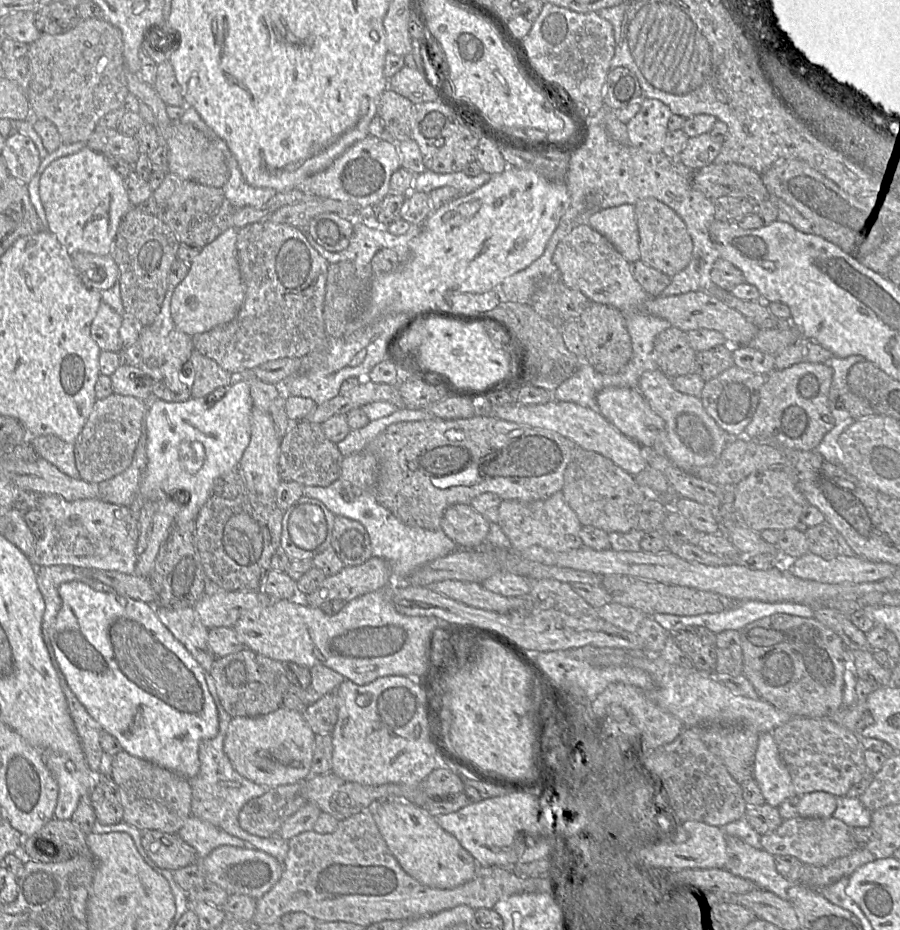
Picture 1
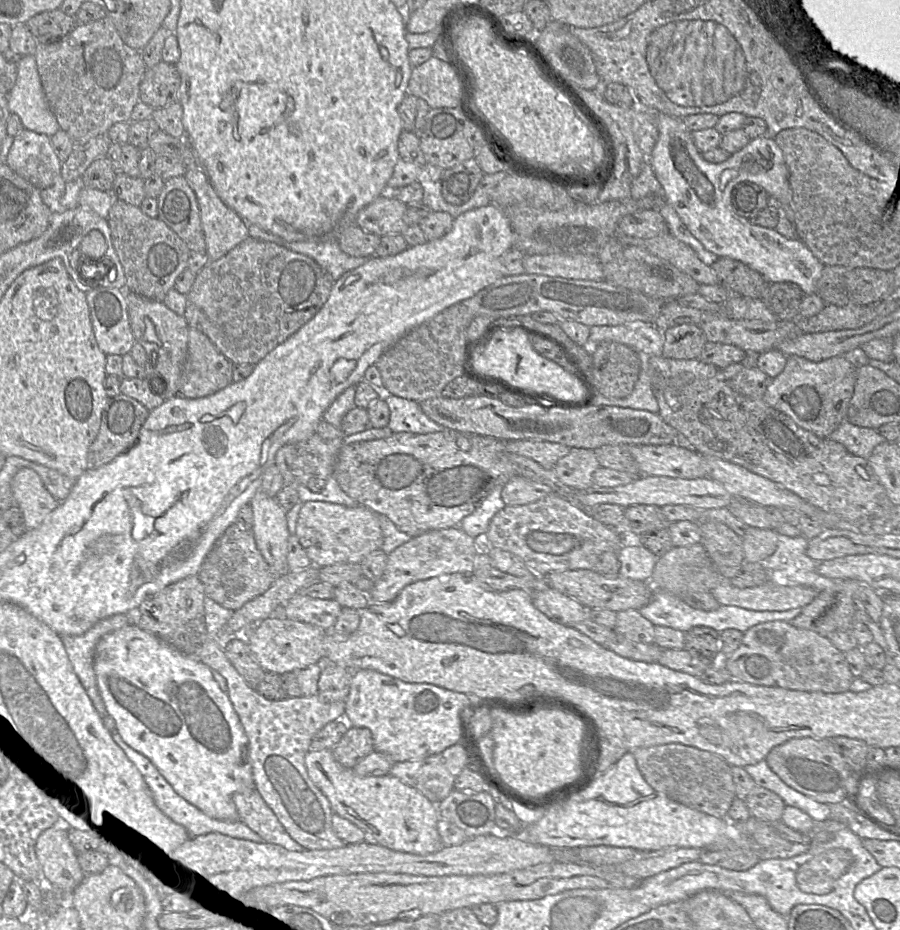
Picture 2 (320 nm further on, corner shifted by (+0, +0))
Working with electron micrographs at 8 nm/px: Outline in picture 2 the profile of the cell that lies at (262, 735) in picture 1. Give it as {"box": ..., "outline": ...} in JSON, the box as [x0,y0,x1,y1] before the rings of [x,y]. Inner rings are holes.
{"box":[305,749,443,855],"outline":[[[331,749],[308,751],[305,765],[310,779],[327,797],[333,812],[364,831],[368,837],[365,842],[416,855],[432,854],[443,848],[437,830],[438,805],[397,777],[359,776],[337,762]]]}

